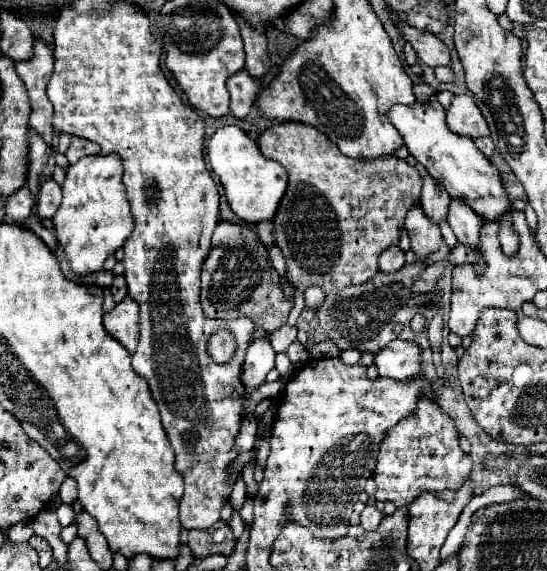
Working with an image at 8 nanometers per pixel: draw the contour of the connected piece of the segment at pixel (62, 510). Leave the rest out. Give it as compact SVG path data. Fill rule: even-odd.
M59 505L57 507L57 515L59 515L59 523L61 523L61 527L69 527L71 523L73 523L73 519L75 519L75 511L73 511L73 507L71 505Z

